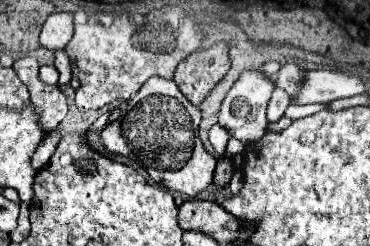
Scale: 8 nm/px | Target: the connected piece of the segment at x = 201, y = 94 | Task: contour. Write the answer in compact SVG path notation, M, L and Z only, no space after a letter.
M217 42L211 48L193 52L187 60L179 62L173 80L191 104L199 106L209 96L211 88L227 74L231 66L227 50L229 46L225 42Z

